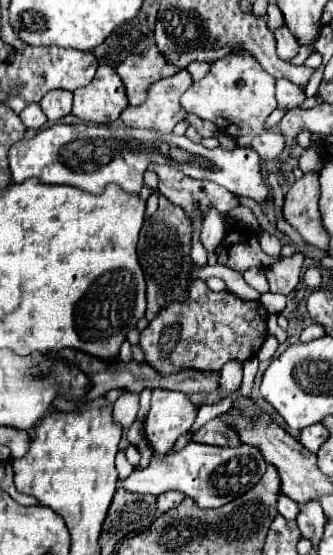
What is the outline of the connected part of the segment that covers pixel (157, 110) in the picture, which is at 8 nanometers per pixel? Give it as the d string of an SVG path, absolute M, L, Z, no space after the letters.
M187 69L175 73L173 77L165 77L165 79L157 81L157 83L153 83L153 85L149 87L149 97L147 97L147 101L143 101L143 103L137 105L137 107L127 107L127 109L121 113L121 121L123 121L127 127L159 129L161 135L163 135L163 133L171 133L171 129L173 129L177 123L187 121L191 127L197 129L197 133L199 133L201 137L217 137L217 135L219 135L217 125L213 125L211 121L201 121L199 117L187 115L185 109L183 109L181 103L179 103L181 93L183 93L187 87L191 87L191 83L193 83L193 79L191 79L191 75L189 75Z

